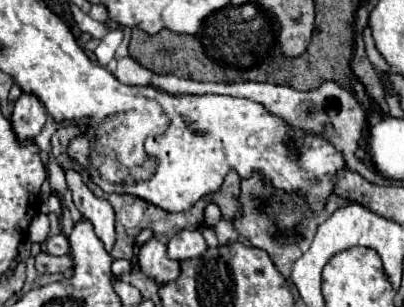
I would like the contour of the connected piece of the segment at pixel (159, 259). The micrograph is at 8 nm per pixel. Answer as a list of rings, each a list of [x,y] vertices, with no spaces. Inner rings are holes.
[[[157,239],[147,241],[139,249],[139,265],[147,277],[151,277],[155,283],[161,283],[161,285],[175,281],[181,273],[181,265],[167,257],[165,245],[159,243]]]

